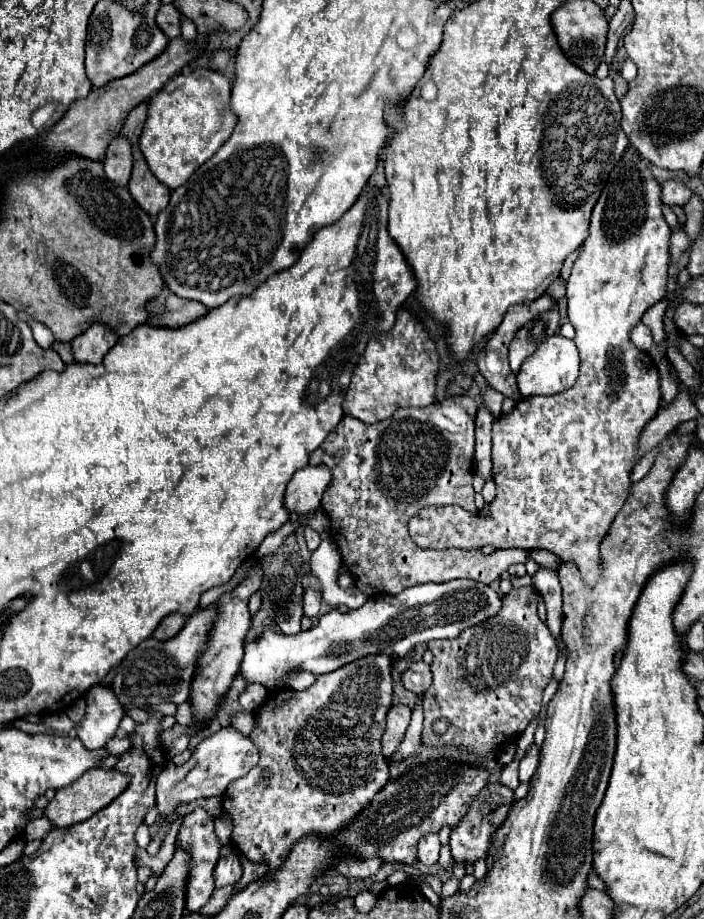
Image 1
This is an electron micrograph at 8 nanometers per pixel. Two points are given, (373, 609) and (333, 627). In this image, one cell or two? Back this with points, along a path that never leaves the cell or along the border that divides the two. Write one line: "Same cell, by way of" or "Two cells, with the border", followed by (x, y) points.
Same cell, by way of (354, 628)

